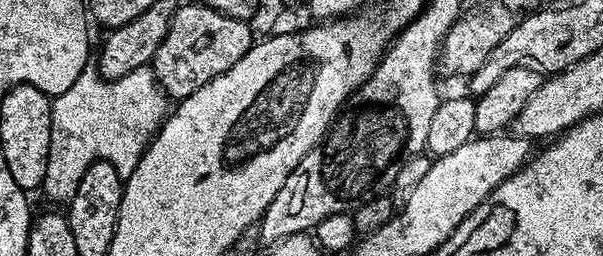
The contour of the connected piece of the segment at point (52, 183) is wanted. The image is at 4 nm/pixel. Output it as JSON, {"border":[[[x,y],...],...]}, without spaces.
{"border":[[[151,67],[134,68],[120,78],[105,80],[96,70],[85,70],[66,91],[51,101],[49,156],[46,162],[42,192],[52,200],[67,202],[76,192],[78,182],[95,160],[108,160],[121,177],[131,174],[154,133],[166,119],[170,100],[152,73]]]}

